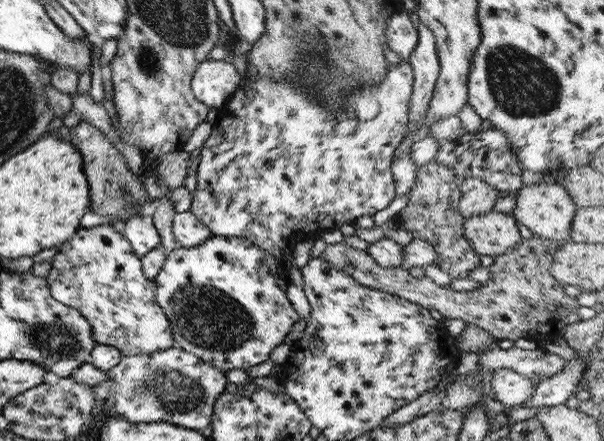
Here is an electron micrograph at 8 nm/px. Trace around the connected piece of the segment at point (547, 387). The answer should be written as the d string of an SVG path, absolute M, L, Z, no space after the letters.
M571 359L564 369L552 376L535 383L533 396L522 406L559 406L565 405L569 396L577 391L577 379L583 374L585 365L577 359Z

